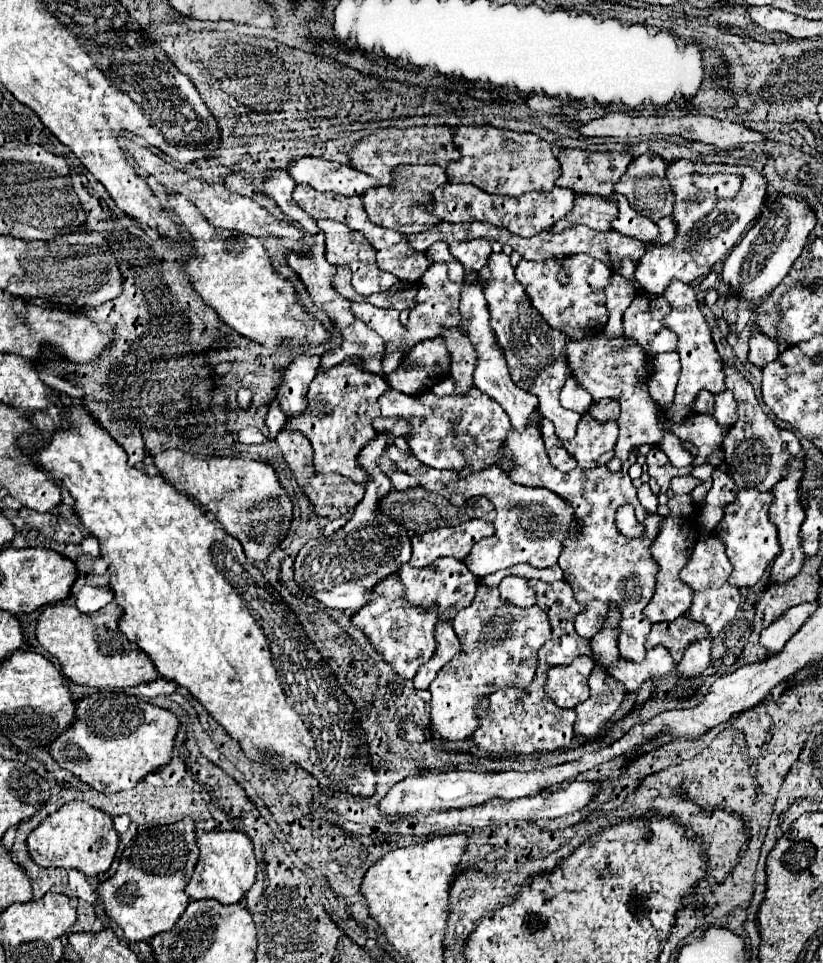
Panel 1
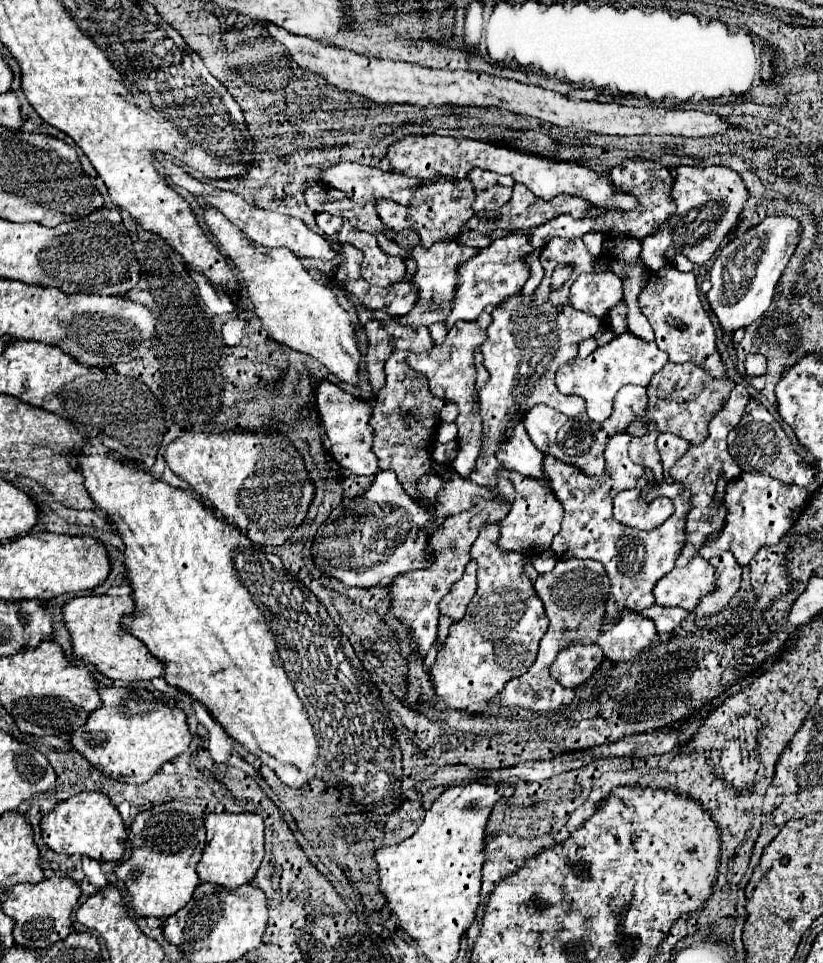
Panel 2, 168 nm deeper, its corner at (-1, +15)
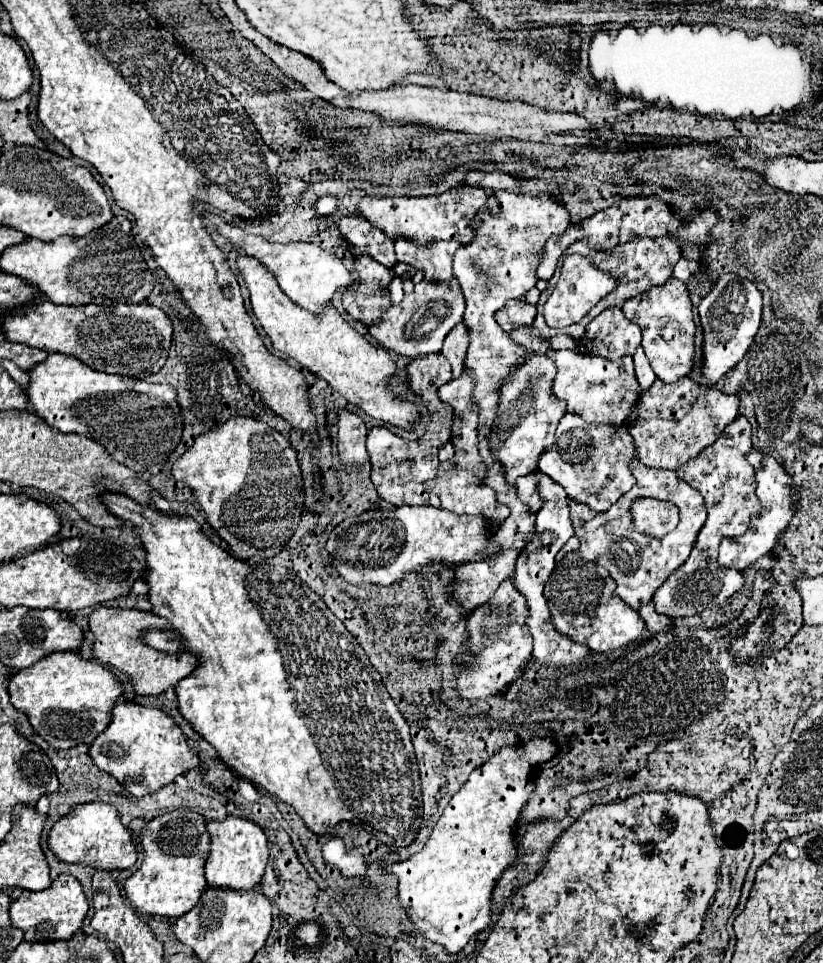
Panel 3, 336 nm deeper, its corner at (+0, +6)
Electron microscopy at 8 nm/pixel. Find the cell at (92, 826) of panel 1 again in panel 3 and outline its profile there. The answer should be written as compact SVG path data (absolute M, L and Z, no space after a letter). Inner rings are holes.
M104 802L76 806L68 816L60 818L50 830L48 846L58 860L92 866L96 870L124 870L132 868L138 860L136 846L132 844L132 832L120 822L116 808Z

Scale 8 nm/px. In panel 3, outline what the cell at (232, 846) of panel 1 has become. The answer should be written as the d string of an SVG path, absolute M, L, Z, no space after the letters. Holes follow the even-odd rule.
M228 816L226 820L208 822L208 832L212 838L210 856L206 862L206 880L208 886L230 888L230 890L252 890L260 884L264 866L268 862L268 844L262 828L246 818Z

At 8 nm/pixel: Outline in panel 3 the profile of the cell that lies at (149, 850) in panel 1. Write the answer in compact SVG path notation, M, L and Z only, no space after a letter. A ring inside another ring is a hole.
M192 810L162 814L142 828L140 842L144 860L124 884L130 904L152 916L180 918L196 906L198 898L208 888L204 864L210 850L210 834L206 830L204 816Z

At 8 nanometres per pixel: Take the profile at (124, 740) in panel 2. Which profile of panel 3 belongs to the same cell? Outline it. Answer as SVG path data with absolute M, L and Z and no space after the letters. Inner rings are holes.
M120 702L114 706L114 718L110 726L98 736L98 742L90 746L94 764L112 774L132 796L148 796L160 788L172 784L176 776L200 764L198 754L188 746L186 736L178 724L160 708L138 706L134 702Z

